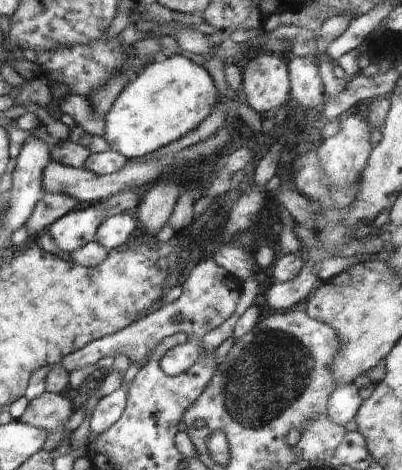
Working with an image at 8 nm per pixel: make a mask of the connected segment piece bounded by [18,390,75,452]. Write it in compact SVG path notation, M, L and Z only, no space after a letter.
M45 390L28 403L18 422L46 430L43 448L50 452L60 445L63 438L69 439L70 433L64 433L64 424L74 412L74 404L70 402L70 398Z

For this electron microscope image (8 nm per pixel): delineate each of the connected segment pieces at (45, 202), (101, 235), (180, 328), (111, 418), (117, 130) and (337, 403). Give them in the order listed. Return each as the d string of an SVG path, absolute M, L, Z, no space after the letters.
M45 193L34 205L33 211L25 222L29 236L42 235L53 222L74 210L77 203L75 198L66 195Z
M128 214L112 215L98 227L95 240L111 251L128 243L137 227L137 222Z
M208 258L192 268L188 279L183 283L182 294L177 300L153 309L117 333L89 342L81 349L63 356L56 364L66 369L69 374L84 367L95 366L104 356L115 358L119 354L126 354L134 364L140 364L150 356L162 339L176 333L186 333L189 340L170 350L164 361L168 375L186 372L198 360L203 336L220 326L235 311L242 288L241 279L218 266L214 259Z
M124 386L102 397L97 403L90 420L90 436L94 439L105 433L124 412L127 403L127 390Z
M183 55L160 57L142 68L112 103L104 116L104 140L129 161L144 158L194 130L218 100L218 89L204 67Z
M354 383L334 389L327 402L327 413L333 423L344 427L355 420L363 401L358 392Z

